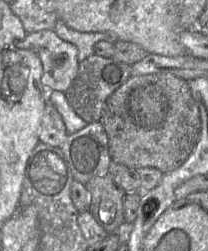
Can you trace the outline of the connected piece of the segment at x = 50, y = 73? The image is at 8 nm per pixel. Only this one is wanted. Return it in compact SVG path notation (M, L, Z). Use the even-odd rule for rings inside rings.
M54 29L27 33L24 40L18 42L16 47L31 50L39 56L43 67L41 82L49 91L65 92L70 87L78 72L78 49L74 44L58 37Z

